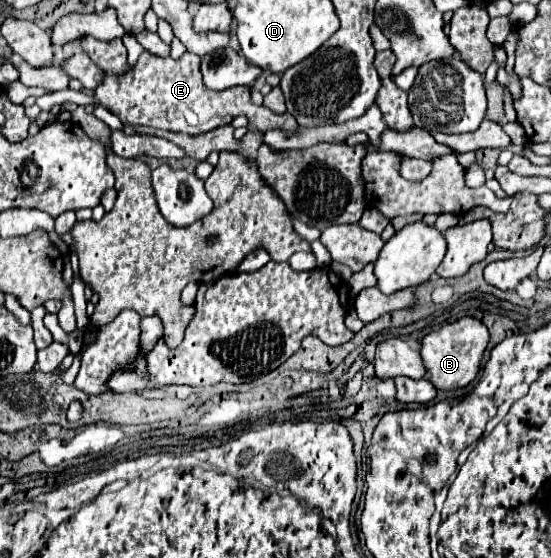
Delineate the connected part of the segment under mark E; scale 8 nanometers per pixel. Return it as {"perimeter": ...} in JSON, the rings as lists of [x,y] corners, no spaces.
{"perimeter":[[[83,38],[79,42],[83,50],[89,52],[91,60],[101,66],[105,72],[105,80],[95,90],[95,98],[101,106],[113,110],[125,124],[135,126],[153,126],[171,132],[183,134],[203,134],[213,130],[215,126],[223,126],[231,122],[235,116],[247,116],[251,124],[255,124],[261,132],[267,130],[295,130],[297,122],[291,114],[275,114],[265,106],[257,106],[251,102],[251,94],[247,94],[247,86],[233,86],[231,90],[215,92],[207,90],[199,72],[199,56],[185,52],[179,60],[171,58],[155,58],[151,54],[141,54],[137,66],[127,70],[127,50],[123,42],[117,38],[115,42],[99,42],[95,38]]]}

